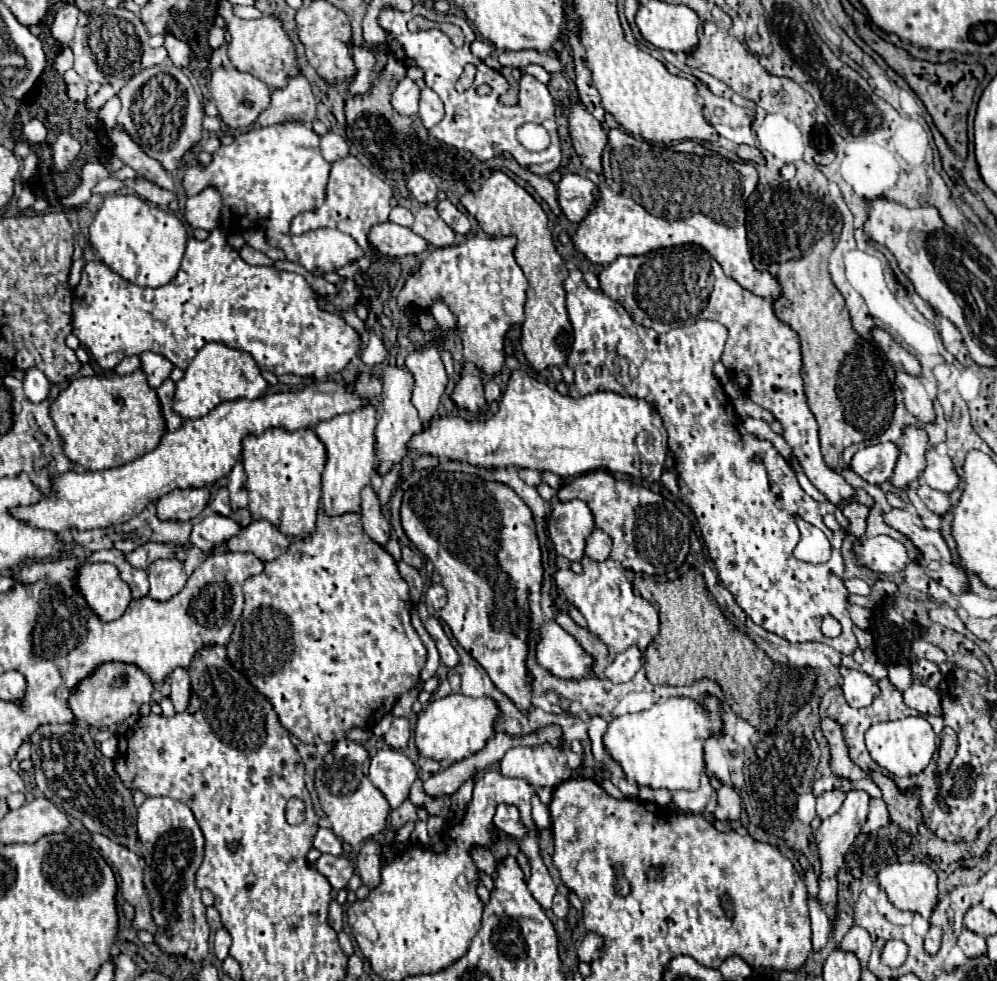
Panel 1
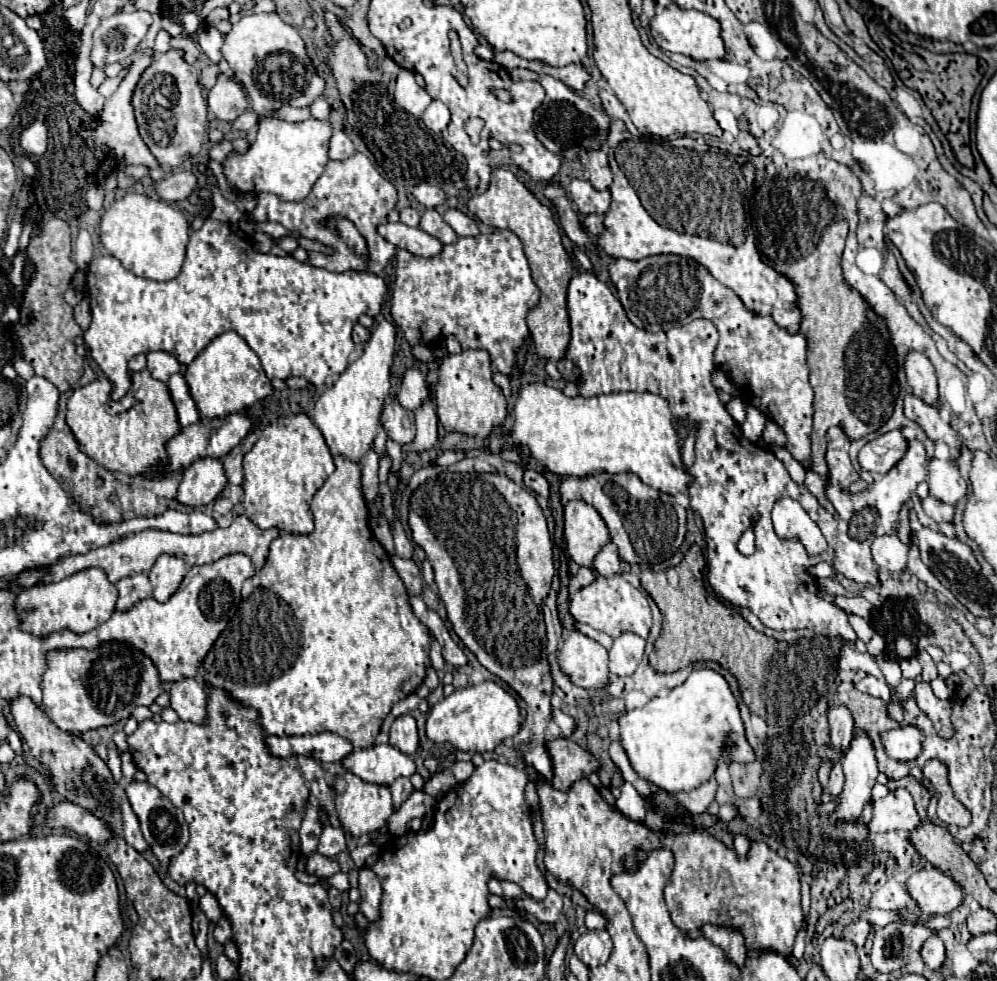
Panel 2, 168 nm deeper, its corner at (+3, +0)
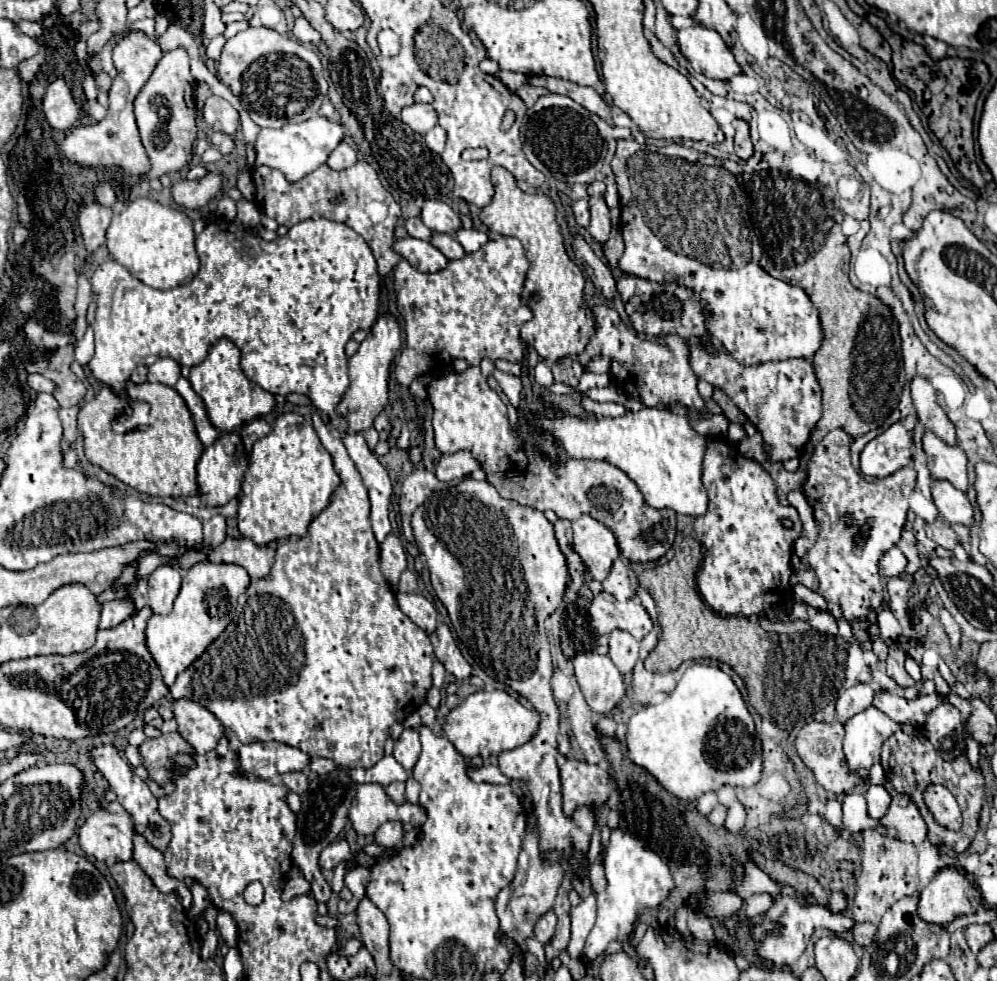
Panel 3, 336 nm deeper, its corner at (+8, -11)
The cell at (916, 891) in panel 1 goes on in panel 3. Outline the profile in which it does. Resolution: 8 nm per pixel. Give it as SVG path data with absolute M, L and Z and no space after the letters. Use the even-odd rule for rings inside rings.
M947 868L921 890L919 916L925 922L943 926L957 916L975 914L981 904L981 894L975 888L973 876L959 868Z

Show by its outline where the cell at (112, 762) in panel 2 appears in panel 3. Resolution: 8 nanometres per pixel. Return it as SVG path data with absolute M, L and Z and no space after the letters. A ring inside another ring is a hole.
M114 801L99 808L85 820L85 824L79 828L79 846L85 850L85 854L105 862L107 866L113 866L115 862L127 862L133 858L133 836L133 818L119 802Z

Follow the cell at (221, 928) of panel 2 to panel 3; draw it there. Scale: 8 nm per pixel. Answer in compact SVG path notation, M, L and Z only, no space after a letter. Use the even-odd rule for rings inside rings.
M219 912L217 928L219 928L223 940L227 942L227 946L235 946L237 944L237 922L233 920L233 916L229 912Z

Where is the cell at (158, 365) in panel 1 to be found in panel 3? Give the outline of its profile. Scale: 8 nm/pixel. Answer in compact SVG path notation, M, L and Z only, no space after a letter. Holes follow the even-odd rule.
M159 358L149 366L149 382L159 382L165 386L175 386L181 378L181 366L173 358Z

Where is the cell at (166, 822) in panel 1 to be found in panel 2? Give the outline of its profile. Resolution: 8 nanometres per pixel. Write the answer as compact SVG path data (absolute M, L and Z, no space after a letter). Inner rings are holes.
M146 781L144 783L130 783L126 787L126 793L128 793L128 799L130 799L130 805L132 805L134 813L140 819L144 839L148 841L150 851L154 853L154 857L160 863L160 873L168 873L170 861L178 853L182 853L186 849L188 841L190 841L190 831L188 831L188 825L186 825L186 819L184 819L182 811L168 797L164 797L156 787L152 787Z

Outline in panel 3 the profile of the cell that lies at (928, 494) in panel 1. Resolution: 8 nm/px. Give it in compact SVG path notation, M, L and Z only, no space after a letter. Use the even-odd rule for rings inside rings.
M939 516L933 524L927 524L927 536L935 542L935 544L939 544L939 546L943 546L945 550L953 550L955 546L957 546L957 534L953 532L953 528Z

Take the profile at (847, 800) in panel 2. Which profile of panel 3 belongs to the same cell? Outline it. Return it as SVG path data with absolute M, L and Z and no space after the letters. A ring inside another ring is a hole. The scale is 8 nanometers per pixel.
M875 706L865 708L845 722L845 758L851 770L867 778L869 768L879 760L883 742L899 728L889 716Z

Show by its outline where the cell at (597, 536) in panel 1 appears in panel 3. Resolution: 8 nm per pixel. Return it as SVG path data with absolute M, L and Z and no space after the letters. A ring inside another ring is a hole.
M615 560L611 566L609 576L603 580L603 590L613 594L617 600L631 600L635 598L635 590L629 580L629 568L621 560Z

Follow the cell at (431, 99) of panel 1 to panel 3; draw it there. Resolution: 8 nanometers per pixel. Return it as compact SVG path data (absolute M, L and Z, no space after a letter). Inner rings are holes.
M435 126L433 130L429 130L425 134L425 142L427 146L435 152L435 154L441 154L445 150L445 142L447 142L447 132L441 128L441 126Z

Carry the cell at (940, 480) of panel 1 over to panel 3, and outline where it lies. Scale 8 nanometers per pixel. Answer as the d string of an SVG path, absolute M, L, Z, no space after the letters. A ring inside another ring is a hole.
M935 480L933 482L933 500L935 500L939 514L949 524L963 524L963 526L973 524L973 516L975 516L973 506L971 506L967 494L957 490L953 484Z

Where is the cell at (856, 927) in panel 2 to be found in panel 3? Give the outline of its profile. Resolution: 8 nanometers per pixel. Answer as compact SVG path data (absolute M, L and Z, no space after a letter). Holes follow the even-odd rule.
M863 922L863 924L855 924L853 926L853 938L859 946L869 946L873 942L873 936L877 934L877 926Z

